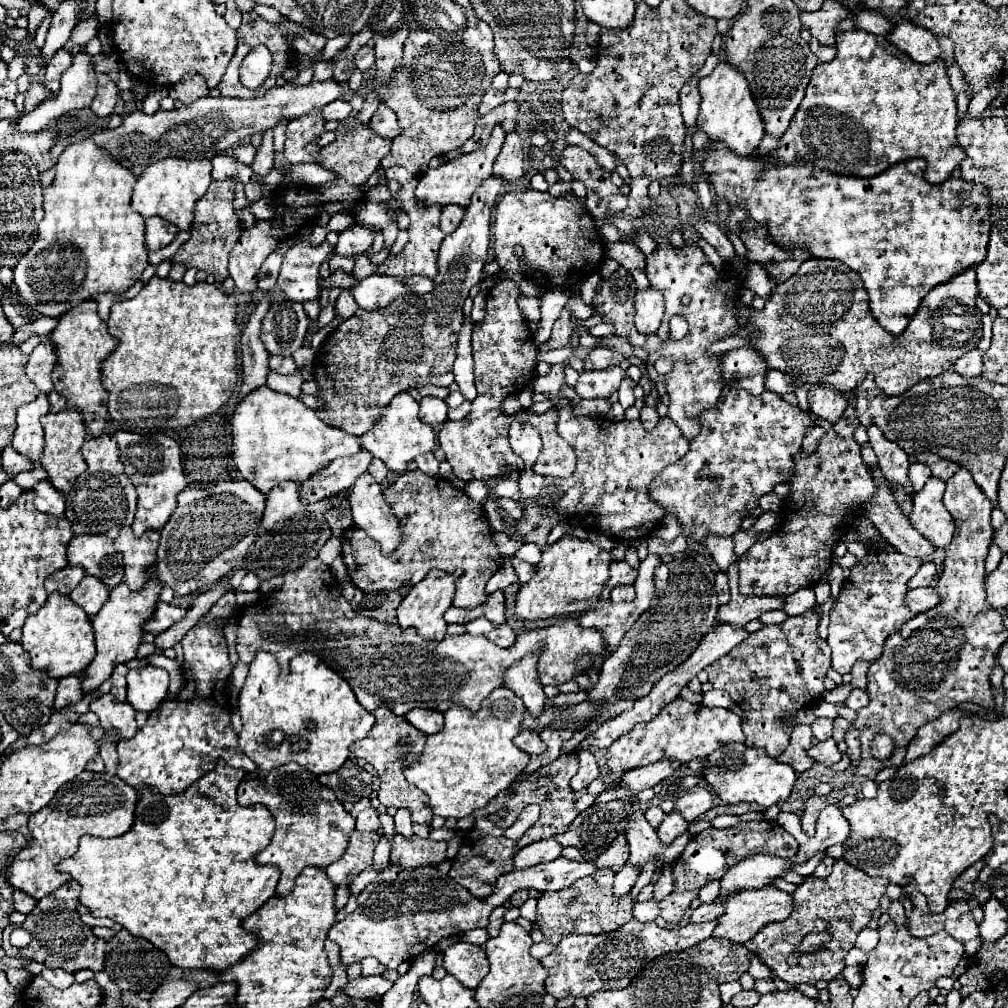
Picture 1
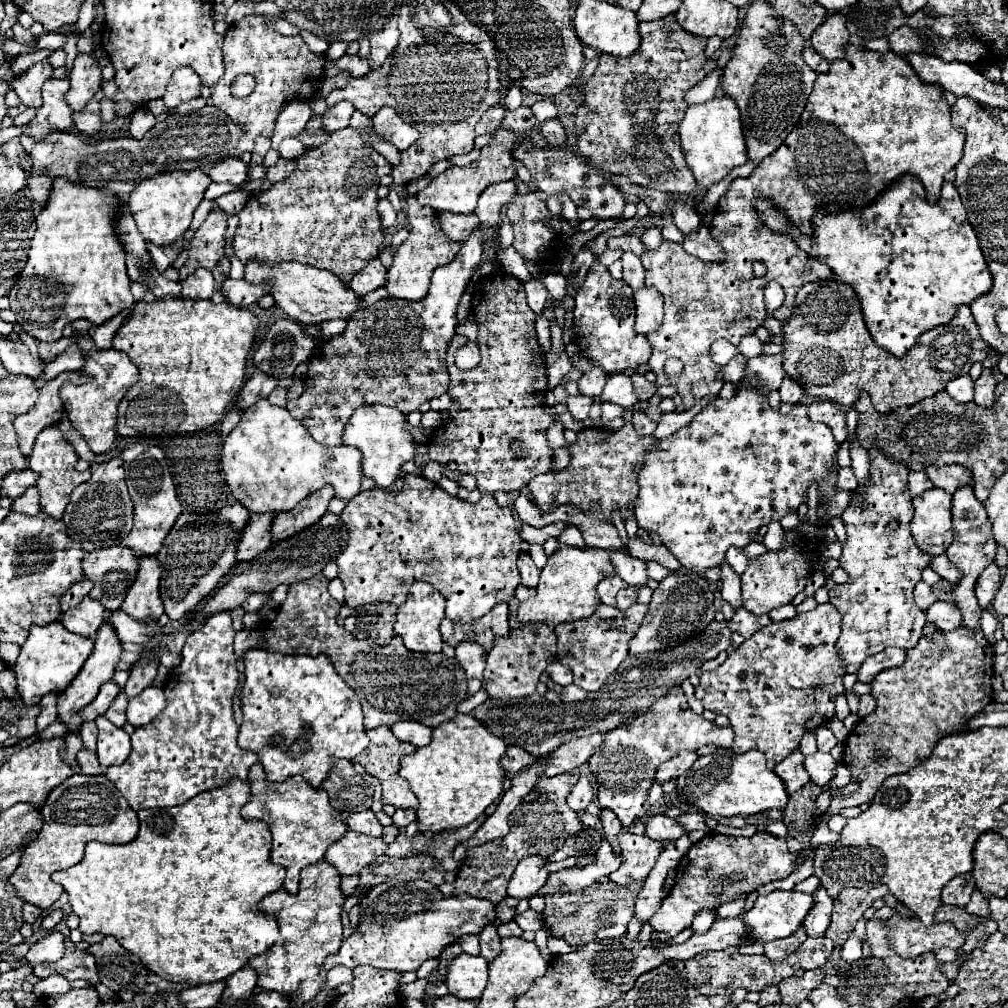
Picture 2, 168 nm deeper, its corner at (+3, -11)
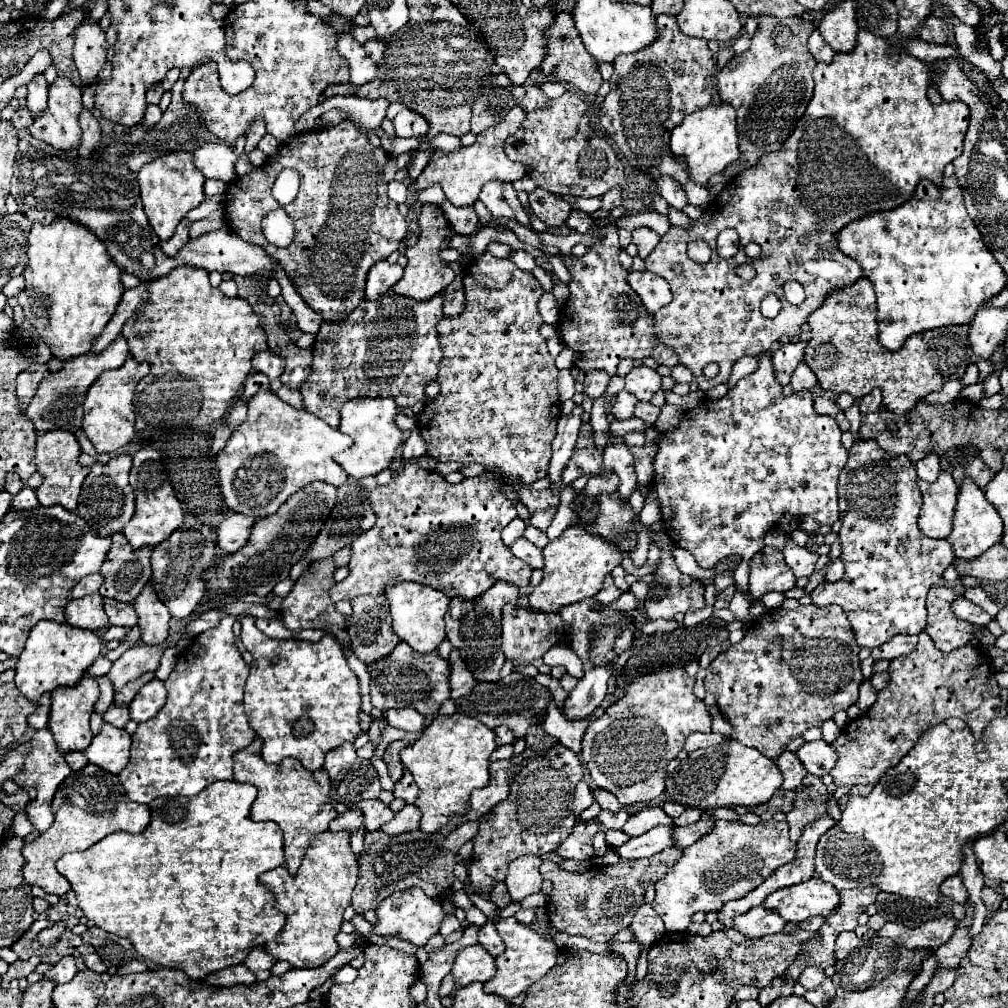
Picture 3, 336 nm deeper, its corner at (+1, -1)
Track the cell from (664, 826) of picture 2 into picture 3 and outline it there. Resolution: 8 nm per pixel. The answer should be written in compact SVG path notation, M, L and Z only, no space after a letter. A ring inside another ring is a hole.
M659 806L645 808L627 820L627 824L623 826L623 832L627 836L641 836L649 828L655 828L661 824L673 824L673 820L663 812L663 808L659 808Z

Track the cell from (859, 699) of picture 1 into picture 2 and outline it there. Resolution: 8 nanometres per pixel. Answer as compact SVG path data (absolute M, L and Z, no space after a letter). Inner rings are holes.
M867 694L867 696L861 696L861 706L859 706L859 718L865 718L865 716L869 716L873 710L877 708L877 702L875 702L875 698L871 696L871 694Z

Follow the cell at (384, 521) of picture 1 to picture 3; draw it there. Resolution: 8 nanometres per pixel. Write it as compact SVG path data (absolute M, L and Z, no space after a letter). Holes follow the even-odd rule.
M259 390L247 406L247 420L235 428L227 446L217 454L221 494L231 510L265 518L275 514L289 496L315 480L333 486L349 480L349 474L335 462L335 454L353 444L351 436L327 426L305 408L297 410L285 404L271 390Z

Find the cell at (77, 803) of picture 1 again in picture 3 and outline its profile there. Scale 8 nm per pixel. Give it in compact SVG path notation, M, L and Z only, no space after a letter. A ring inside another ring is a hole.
M87 764L85 768L71 772L69 778L61 782L61 788L57 788L53 796L53 824L47 832L43 832L33 842L25 844L21 854L25 858L23 876L29 886L39 886L47 894L61 896L71 890L71 884L55 870L55 860L63 854L85 850L105 838L111 832L125 830L131 834L143 832L149 824L149 808L141 806L137 802L131 802L125 796L125 790L115 774L105 772L103 768L97 768L95 764Z

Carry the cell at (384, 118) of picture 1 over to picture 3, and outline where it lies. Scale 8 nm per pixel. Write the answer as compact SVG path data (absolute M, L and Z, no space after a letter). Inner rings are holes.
M389 104L387 118L393 122L399 138L419 138L419 136L425 136L429 130L427 120L415 114L413 110L405 108L403 104Z

